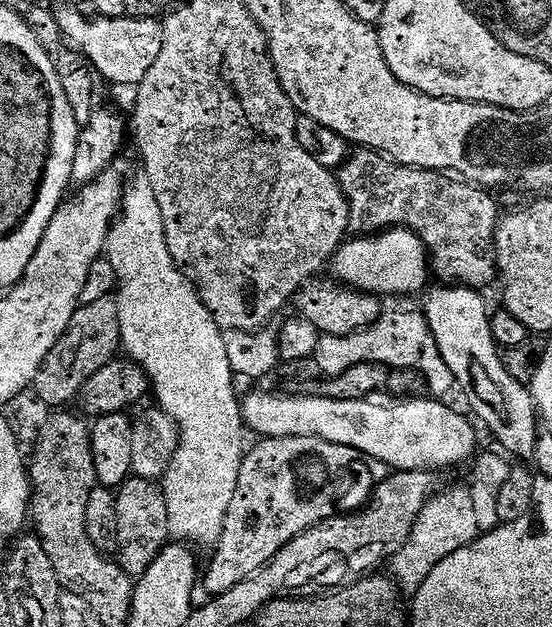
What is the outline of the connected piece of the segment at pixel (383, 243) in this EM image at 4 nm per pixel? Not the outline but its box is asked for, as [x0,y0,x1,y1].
[334,227,429,295]

